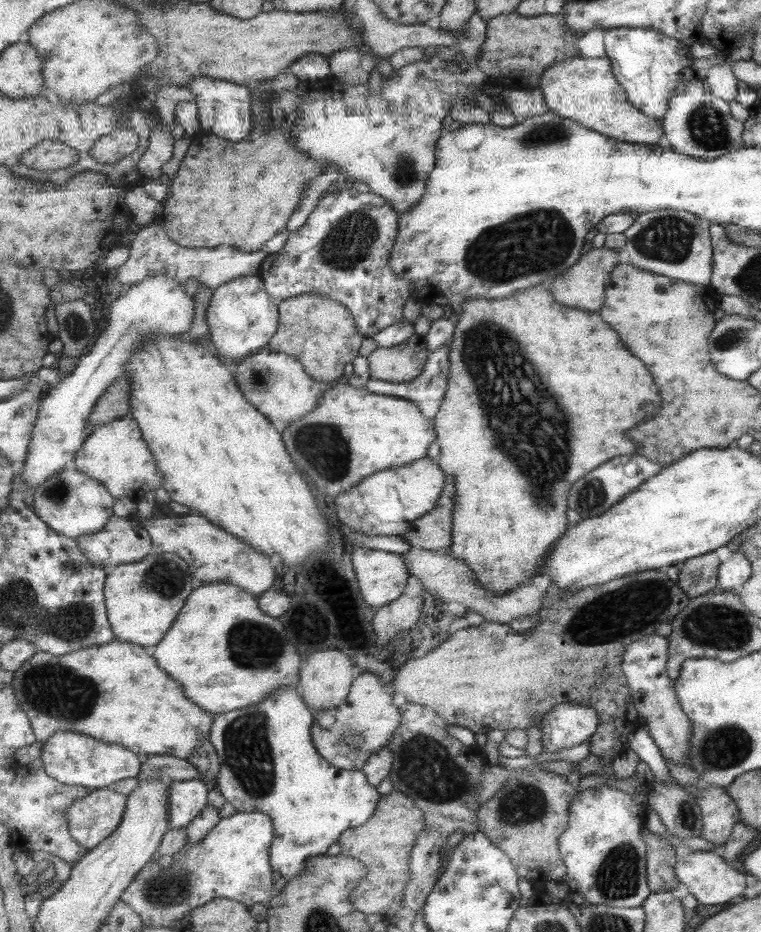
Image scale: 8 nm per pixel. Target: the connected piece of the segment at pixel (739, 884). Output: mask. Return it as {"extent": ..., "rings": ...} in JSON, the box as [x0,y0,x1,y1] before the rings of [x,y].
{"extent":[674,851,745,906],"rings":[[[691,851],[683,858],[676,858],[674,873],[678,882],[685,884],[689,895],[705,906],[741,900],[745,890],[745,875],[741,869],[734,868],[712,852]]]}

